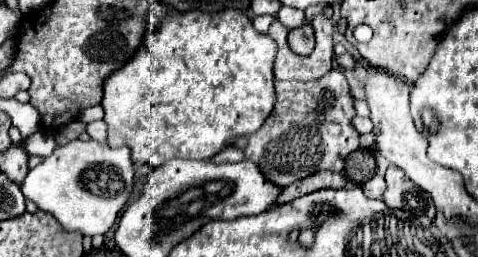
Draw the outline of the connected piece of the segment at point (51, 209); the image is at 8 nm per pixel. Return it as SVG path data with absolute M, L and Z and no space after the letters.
M71 140L59 146L53 156L29 170L21 192L25 200L37 204L39 210L49 212L63 226L65 232L81 232L83 236L105 234L125 206L133 190L133 162L129 148L109 148L107 144L89 140Z

